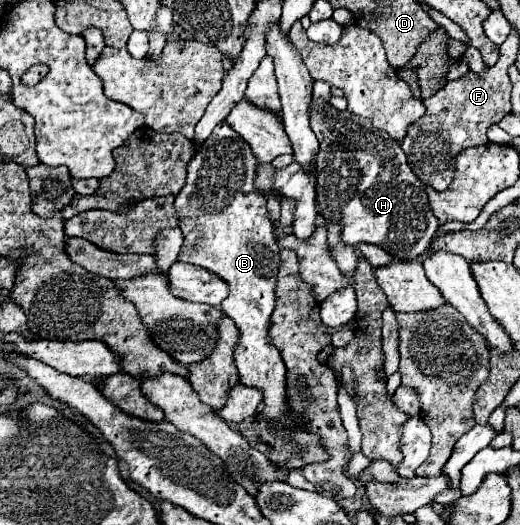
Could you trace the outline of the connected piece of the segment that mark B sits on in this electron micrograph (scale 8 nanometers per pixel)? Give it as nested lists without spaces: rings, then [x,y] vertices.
[[[223,121],[215,127],[213,135],[203,143],[203,147],[193,155],[187,167],[185,187],[175,197],[175,209],[179,217],[179,229],[183,231],[183,247],[179,251],[179,261],[197,265],[211,271],[229,285],[229,297],[221,303],[221,311],[235,321],[239,329],[239,341],[235,345],[235,365],[239,371],[239,381],[247,387],[255,387],[263,393],[261,415],[267,419],[267,427],[273,433],[293,433],[299,429],[299,423],[291,419],[291,409],[287,407],[287,369],[277,351],[277,347],[267,339],[269,317],[275,301],[275,275],[279,265],[279,247],[273,241],[273,225],[267,217],[267,201],[255,191],[255,167],[257,159],[251,153],[251,147],[239,139],[239,135]]]

